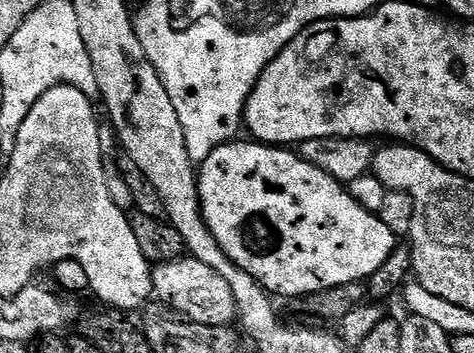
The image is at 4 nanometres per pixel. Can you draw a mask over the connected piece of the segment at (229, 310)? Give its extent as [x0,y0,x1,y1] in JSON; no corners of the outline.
[152,256,236,326]

